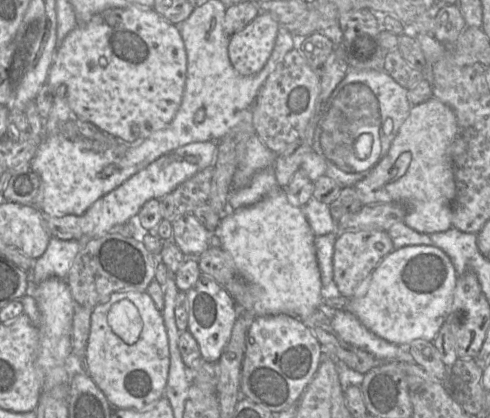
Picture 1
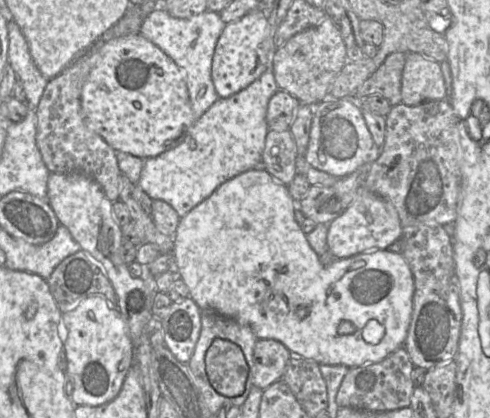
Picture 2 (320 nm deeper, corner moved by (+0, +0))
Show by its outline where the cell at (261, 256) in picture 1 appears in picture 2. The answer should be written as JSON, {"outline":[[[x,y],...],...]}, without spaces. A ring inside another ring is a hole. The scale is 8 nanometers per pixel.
{"outline":[[[255,167],[227,180],[208,198],[191,209],[179,221],[173,235],[172,251],[179,269],[178,276],[186,284],[189,297],[202,311],[213,311],[246,324],[257,339],[275,339],[281,342],[294,357],[302,357],[318,364],[345,365],[349,368],[380,362],[399,347],[403,347],[409,329],[413,310],[414,279],[406,260],[400,253],[372,250],[349,258],[333,259],[330,264],[324,265],[294,219],[296,207],[298,206],[290,196],[287,185],[276,181],[264,168]]]}

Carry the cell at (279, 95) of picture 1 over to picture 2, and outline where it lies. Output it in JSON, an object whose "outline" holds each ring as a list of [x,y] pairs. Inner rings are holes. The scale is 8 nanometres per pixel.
{"outline":[[[278,89],[269,99],[266,111],[266,122],[269,130],[289,130],[300,102],[291,94]]]}

